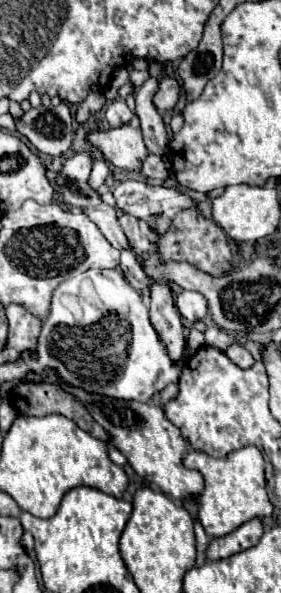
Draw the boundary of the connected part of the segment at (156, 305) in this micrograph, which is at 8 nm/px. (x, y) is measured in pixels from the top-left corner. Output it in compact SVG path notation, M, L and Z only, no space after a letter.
M165 282L151 284L151 308L149 318L153 328L159 334L159 340L165 344L165 350L171 360L181 360L185 338L179 310L175 308L171 288Z

